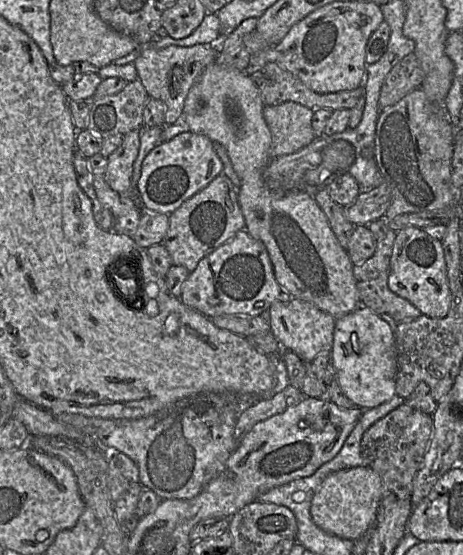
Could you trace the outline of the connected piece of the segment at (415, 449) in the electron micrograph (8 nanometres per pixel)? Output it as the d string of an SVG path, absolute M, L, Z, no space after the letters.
M406 402L371 425L361 439L361 454L366 466L376 471L382 481L382 497L399 490L412 489L413 480L422 466L433 432L432 415L409 406Z

